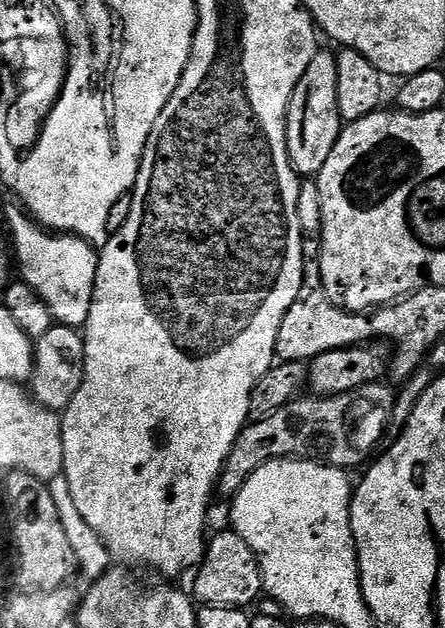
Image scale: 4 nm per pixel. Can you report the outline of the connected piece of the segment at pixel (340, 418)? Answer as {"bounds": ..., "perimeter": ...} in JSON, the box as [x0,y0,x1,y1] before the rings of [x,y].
{"bounds":[217,384,396,499],"perimeter":[[[372,384],[341,396],[300,396],[294,402],[285,404],[281,412],[252,421],[243,427],[235,447],[229,452],[217,483],[218,497],[234,499],[235,494],[241,492],[245,480],[249,480],[257,468],[278,458],[314,460],[340,468],[362,467],[380,449],[379,441],[383,433],[388,433],[395,402],[396,395],[391,394],[387,384]]]}

